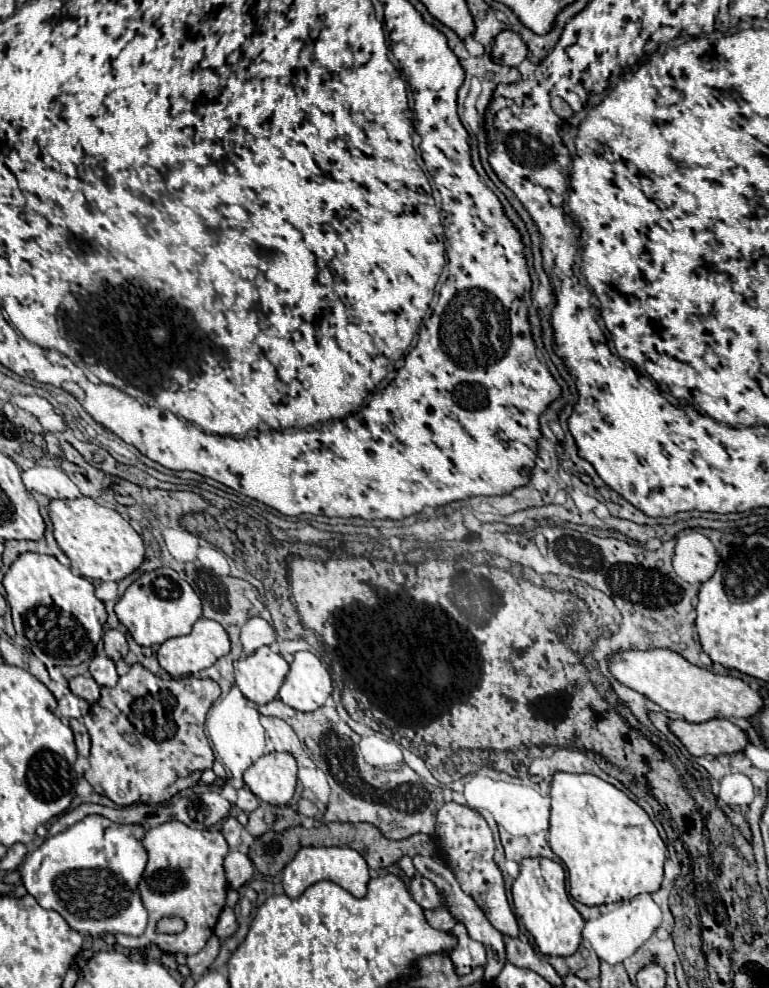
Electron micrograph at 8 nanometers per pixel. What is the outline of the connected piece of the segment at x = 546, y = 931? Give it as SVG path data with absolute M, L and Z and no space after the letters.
M523 858L519 876L511 888L517 916L523 920L529 934L535 938L539 950L547 956L569 956L581 944L583 918L569 902L565 890L565 870L559 862L549 858Z

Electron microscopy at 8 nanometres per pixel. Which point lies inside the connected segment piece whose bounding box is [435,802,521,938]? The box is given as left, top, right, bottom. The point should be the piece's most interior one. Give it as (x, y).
(462, 833)

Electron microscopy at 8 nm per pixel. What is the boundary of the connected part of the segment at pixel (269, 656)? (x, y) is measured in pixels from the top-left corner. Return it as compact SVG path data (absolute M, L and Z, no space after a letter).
M261 646L255 654L235 662L235 686L255 704L267 704L277 698L277 692L289 672L289 664L269 646Z

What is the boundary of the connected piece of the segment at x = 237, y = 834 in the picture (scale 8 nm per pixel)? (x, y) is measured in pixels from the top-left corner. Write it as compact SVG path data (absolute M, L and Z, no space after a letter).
M229 816L225 822L223 822L223 828L221 828L221 834L225 836L225 840L227 840L227 844L231 846L231 848L237 848L239 844L241 844L241 830L243 830L243 826L237 822L237 818L233 818L233 816Z

